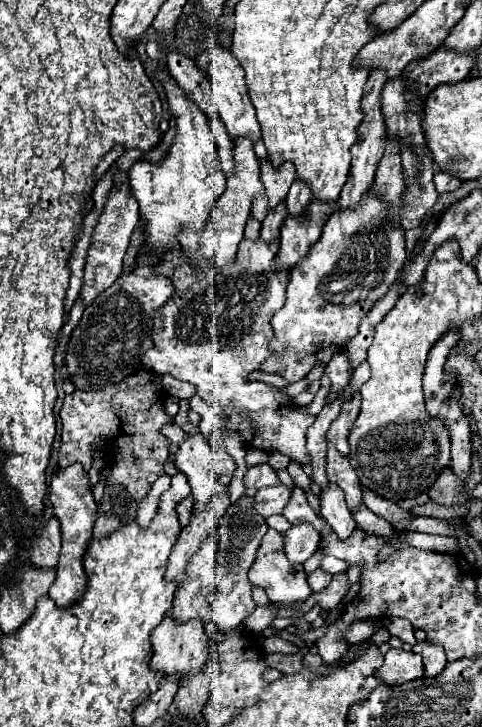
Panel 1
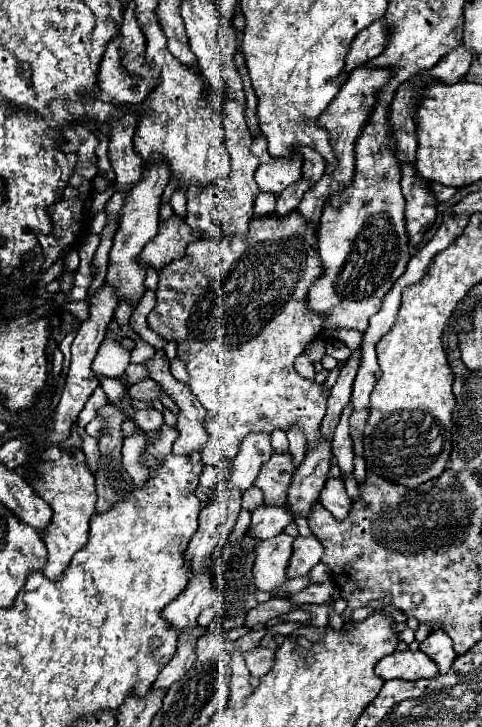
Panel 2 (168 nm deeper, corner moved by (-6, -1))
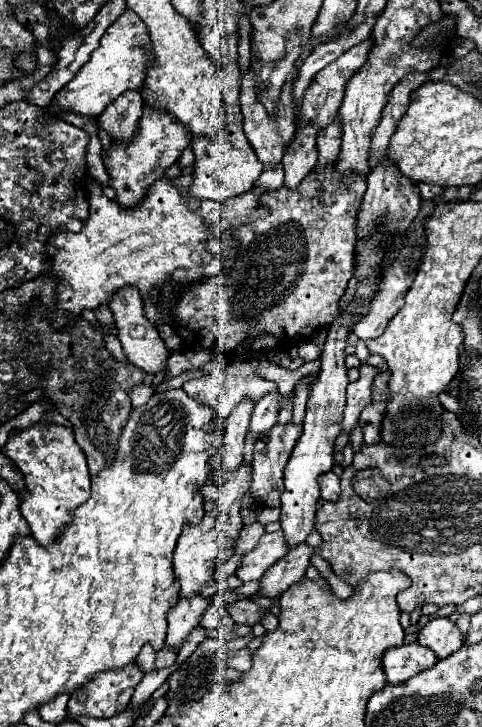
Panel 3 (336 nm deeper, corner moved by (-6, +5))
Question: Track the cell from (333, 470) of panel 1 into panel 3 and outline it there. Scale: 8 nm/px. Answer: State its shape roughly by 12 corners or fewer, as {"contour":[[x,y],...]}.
{"contour":[[363,364],[357,382],[347,386],[343,432],[371,402],[371,386],[379,370]]}

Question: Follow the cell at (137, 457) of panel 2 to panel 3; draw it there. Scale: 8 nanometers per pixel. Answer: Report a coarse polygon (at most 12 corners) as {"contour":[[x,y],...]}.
{"contour":[[151,382],[133,386],[129,396],[133,406],[147,404],[153,394]]}

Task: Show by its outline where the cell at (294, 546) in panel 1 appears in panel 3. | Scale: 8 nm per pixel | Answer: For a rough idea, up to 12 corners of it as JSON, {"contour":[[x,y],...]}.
{"contour":[[313,548],[289,550],[261,578],[259,594],[279,598],[305,576]]}

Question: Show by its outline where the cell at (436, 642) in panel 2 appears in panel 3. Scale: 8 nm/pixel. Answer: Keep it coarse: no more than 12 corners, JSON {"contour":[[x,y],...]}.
{"contour":[[433,618],[417,642],[443,660],[463,646],[449,618]]}

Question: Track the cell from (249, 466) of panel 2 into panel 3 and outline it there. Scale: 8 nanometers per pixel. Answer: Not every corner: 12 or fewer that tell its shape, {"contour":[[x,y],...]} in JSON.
{"contour":[[265,394],[253,410],[251,432],[261,438],[277,422],[277,394]]}

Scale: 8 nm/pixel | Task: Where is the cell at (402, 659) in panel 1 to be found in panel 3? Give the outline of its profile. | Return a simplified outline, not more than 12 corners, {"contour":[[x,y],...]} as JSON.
{"contour":[[417,642],[383,656],[387,682],[397,686],[433,668],[437,654]]}

